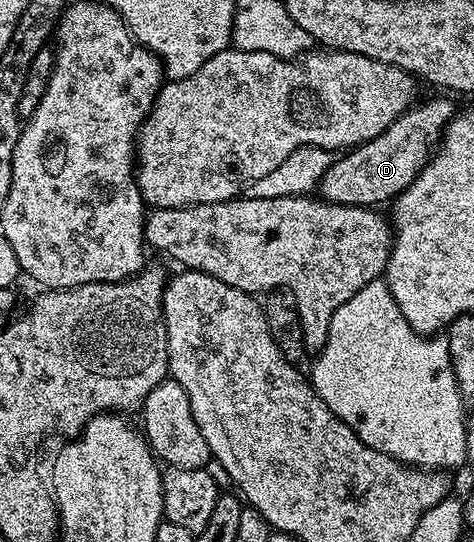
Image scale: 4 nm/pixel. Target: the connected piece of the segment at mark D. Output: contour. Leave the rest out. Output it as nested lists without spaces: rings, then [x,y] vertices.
[[[429,99],[426,103],[420,103],[405,111],[379,137],[360,143],[358,147],[334,158],[321,178],[320,198],[326,203],[376,208],[377,203],[388,204],[402,195],[413,184],[422,167],[429,163],[430,155],[442,142],[445,127],[455,114],[449,99]]]

